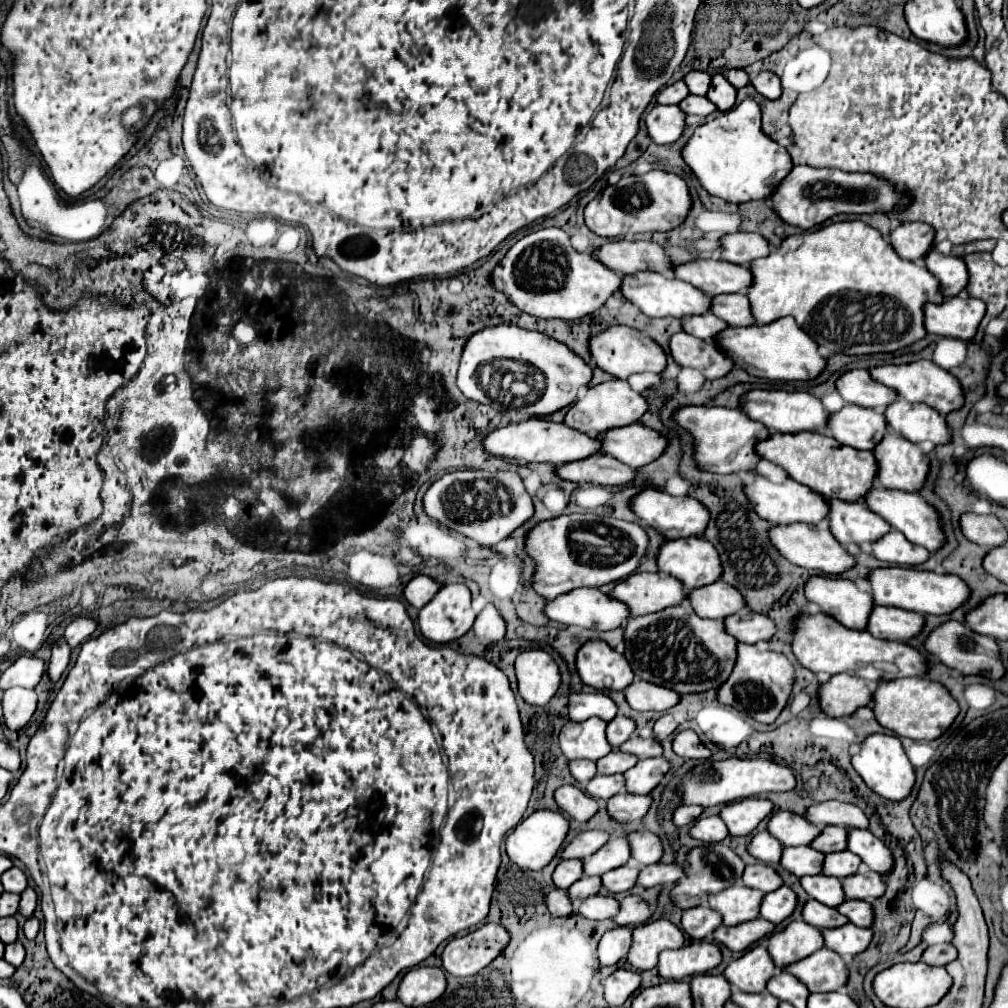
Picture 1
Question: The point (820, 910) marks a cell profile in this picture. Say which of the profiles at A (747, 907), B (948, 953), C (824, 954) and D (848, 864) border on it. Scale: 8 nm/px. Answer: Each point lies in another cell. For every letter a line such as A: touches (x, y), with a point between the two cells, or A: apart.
A: apart
B: apart
C: apart
D: apart

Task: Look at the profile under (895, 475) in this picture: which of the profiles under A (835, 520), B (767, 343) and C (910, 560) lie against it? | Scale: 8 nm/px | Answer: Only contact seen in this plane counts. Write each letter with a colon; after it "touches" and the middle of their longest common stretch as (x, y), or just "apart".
A: apart
B: apart
C: apart

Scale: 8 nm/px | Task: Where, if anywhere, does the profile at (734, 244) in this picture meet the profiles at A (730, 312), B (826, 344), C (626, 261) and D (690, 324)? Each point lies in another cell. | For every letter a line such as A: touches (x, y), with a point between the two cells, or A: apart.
A: apart
B: touches (760, 256)
C: apart
D: apart

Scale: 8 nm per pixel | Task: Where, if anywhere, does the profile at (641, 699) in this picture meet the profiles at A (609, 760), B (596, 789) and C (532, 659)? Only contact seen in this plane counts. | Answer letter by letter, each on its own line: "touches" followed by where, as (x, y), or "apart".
A: apart
B: apart
C: apart

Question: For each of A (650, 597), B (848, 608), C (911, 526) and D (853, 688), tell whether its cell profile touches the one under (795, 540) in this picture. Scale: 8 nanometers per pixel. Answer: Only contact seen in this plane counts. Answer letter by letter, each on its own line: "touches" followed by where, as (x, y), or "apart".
A: apart
B: touches (828, 574)
C: apart
D: apart

